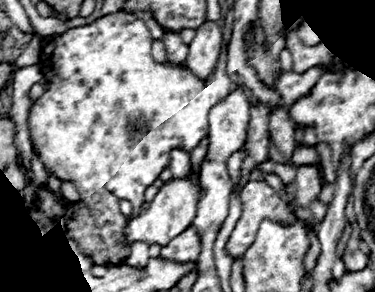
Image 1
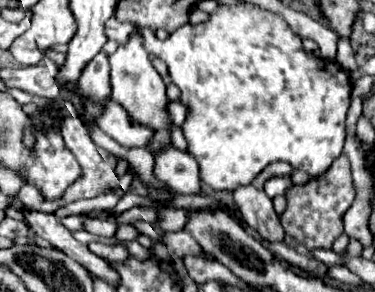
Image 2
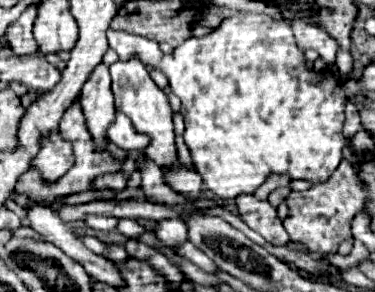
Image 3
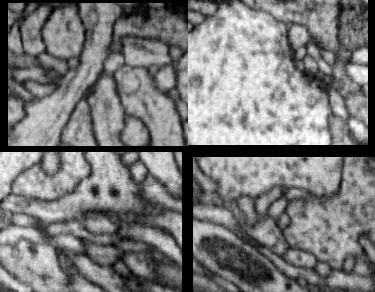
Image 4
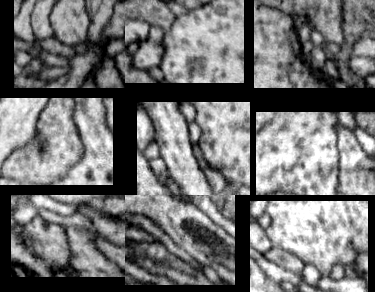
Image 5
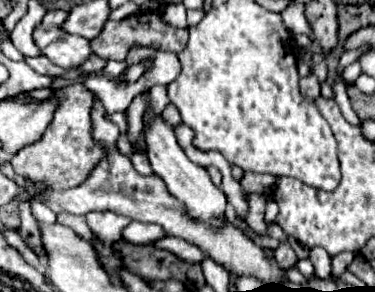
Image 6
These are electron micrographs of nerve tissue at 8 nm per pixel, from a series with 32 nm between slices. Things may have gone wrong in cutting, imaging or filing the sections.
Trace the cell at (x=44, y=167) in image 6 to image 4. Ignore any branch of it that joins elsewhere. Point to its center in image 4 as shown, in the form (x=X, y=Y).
(x=79, y=134)

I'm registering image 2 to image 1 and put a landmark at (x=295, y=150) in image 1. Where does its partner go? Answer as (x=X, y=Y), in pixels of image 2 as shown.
(x=130, y=230)

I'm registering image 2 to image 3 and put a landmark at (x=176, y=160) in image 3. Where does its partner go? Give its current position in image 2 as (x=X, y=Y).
(x=173, y=152)

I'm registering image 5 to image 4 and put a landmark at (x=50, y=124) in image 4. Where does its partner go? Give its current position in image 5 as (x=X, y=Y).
(x=29, y=110)

